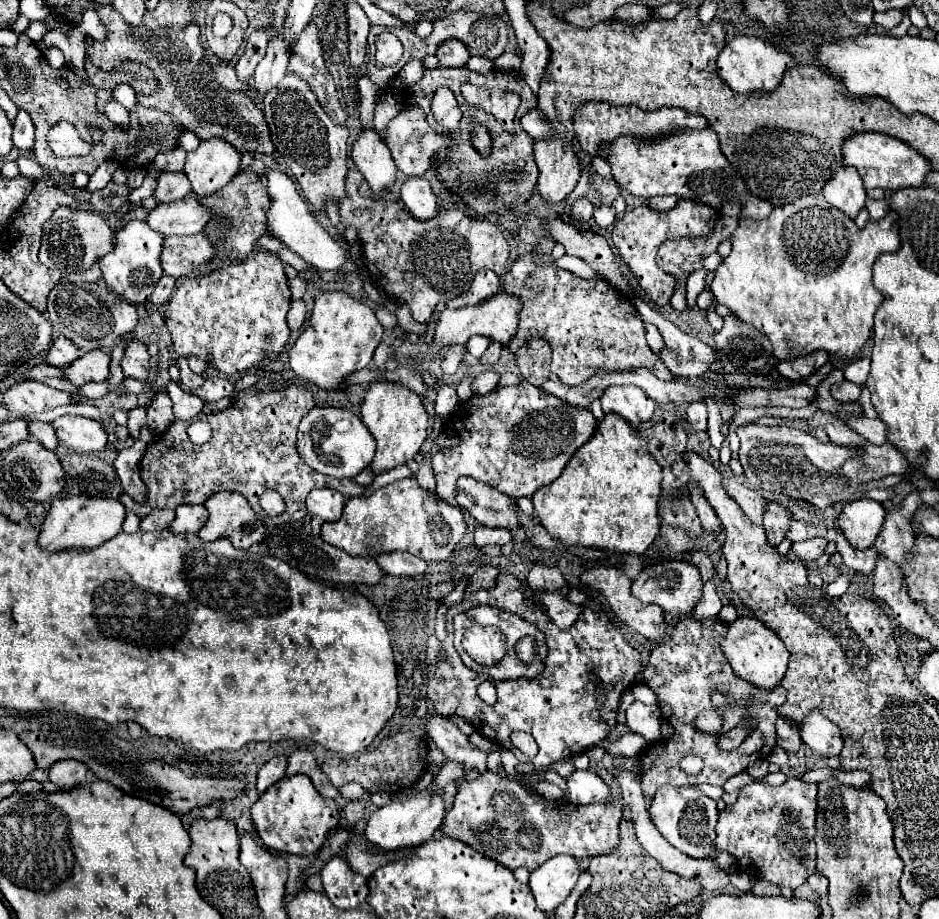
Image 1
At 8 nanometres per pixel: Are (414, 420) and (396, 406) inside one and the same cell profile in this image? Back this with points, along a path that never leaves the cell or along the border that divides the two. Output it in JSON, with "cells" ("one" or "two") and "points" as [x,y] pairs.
{"cells":"one","points":[[407,410]]}

